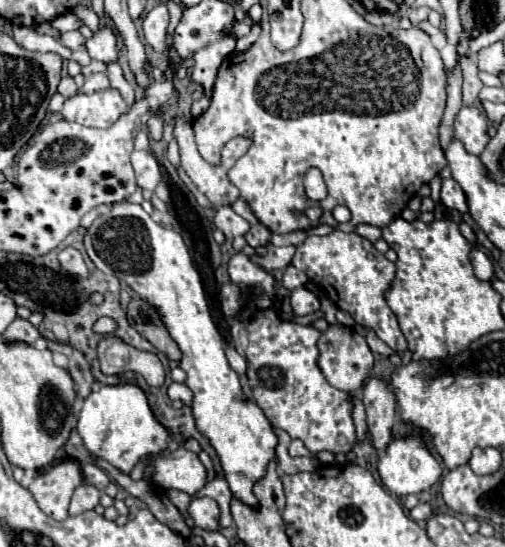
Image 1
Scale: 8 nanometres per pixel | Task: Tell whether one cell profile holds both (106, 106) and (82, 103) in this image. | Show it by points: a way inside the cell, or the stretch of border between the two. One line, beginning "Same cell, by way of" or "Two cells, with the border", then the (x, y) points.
Same cell, by way of (95, 106)

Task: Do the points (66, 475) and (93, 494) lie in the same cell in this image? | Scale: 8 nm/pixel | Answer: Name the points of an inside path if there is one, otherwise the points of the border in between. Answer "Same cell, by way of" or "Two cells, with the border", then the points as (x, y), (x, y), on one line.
Two cells, with the border (69, 517), (68, 507), (73, 492), (82, 483), (84, 483)

